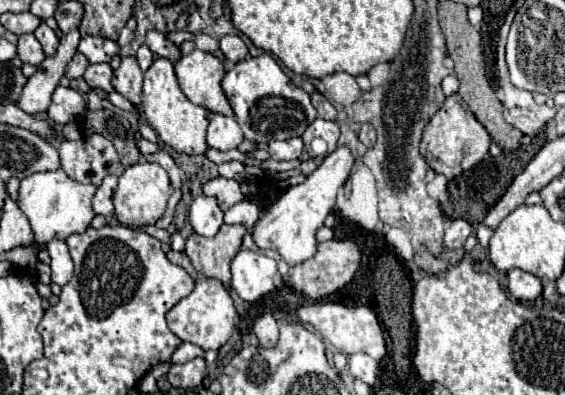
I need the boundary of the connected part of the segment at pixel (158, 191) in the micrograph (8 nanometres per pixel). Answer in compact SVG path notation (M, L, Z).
M135 163L123 171L119 177L119 185L113 193L113 203L115 203L115 213L113 217L119 221L119 225L141 229L145 225L157 223L165 209L167 209L167 199L171 195L171 185L169 185L169 175L167 171L157 165L157 163Z

